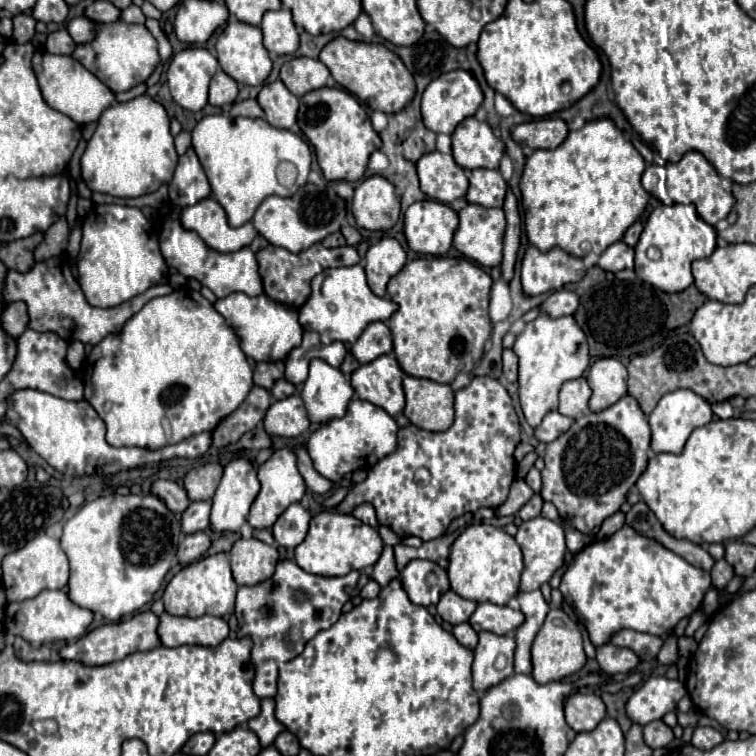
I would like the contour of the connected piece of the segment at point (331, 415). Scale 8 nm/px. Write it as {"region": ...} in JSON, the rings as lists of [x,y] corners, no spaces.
{"region":[[[313,359],[301,399],[307,407],[309,421],[325,423],[343,415],[347,403],[353,399],[353,387],[339,369],[321,359]]]}

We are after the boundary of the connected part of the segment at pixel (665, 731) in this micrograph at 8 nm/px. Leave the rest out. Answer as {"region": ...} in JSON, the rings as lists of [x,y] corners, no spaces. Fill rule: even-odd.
{"region":[[[661,719],[659,721],[651,721],[647,723],[647,727],[643,727],[643,737],[645,737],[645,743],[651,747],[651,749],[657,749],[657,747],[665,747],[673,741],[673,731],[669,725],[665,725]]]}

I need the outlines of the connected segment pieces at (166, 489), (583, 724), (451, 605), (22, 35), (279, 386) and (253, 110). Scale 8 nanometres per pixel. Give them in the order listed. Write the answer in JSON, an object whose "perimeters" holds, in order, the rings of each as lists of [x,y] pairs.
{"perimeters":[[[[155,481],[151,487],[151,493],[163,497],[167,507],[171,507],[171,511],[175,513],[183,513],[191,503],[187,497],[187,491],[175,481]]],[[[575,693],[565,703],[565,719],[575,733],[593,731],[607,715],[605,703],[595,693]]],[[[447,591],[441,595],[441,601],[437,603],[437,613],[443,617],[443,621],[451,625],[459,625],[459,623],[469,621],[475,607],[477,607],[475,601],[463,599],[455,591]]],[[[21,13],[17,17],[13,17],[13,25],[15,25],[15,31],[13,31],[13,39],[17,43],[27,43],[33,39],[35,35],[35,19],[27,13]]],[[[279,379],[279,383],[275,383],[271,393],[275,395],[275,399],[287,399],[287,397],[295,395],[295,385],[289,383],[287,379]]],[[[247,99],[241,103],[235,103],[231,109],[233,117],[263,117],[263,109],[259,107],[259,103],[255,99]]]]}

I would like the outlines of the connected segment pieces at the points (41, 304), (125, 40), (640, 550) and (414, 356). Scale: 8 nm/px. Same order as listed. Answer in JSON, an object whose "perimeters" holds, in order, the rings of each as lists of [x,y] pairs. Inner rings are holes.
{"perimeters":[[[[65,253],[65,257],[51,257],[51,259],[45,259],[45,261],[37,261],[25,273],[9,269],[7,277],[5,277],[3,303],[11,305],[16,301],[23,301],[27,305],[29,327],[35,329],[35,331],[53,331],[65,341],[71,341],[71,333],[73,333],[73,341],[81,341],[83,345],[97,345],[109,333],[121,333],[123,325],[147,301],[151,301],[153,297],[159,297],[159,295],[169,295],[171,291],[173,291],[171,285],[155,285],[155,287],[149,287],[143,295],[139,295],[139,297],[135,297],[135,299],[131,299],[127,303],[121,303],[121,305],[117,305],[113,309],[91,307],[85,301],[85,295],[83,295],[79,283],[75,281],[73,265],[69,261],[69,255]],[[65,299],[67,299],[67,303],[65,303]]],[[[125,21],[95,23],[93,41],[77,45],[71,57],[83,63],[83,67],[87,67],[99,81],[103,81],[113,91],[129,91],[131,87],[147,81],[155,65],[159,63],[157,41],[147,31],[147,27]]],[[[623,525],[617,533],[613,533],[605,541],[595,541],[583,547],[573,559],[573,565],[563,575],[559,589],[563,593],[563,601],[573,609],[575,617],[585,627],[589,641],[595,647],[601,647],[611,643],[613,635],[621,629],[633,629],[665,637],[665,633],[673,631],[681,619],[689,617],[701,605],[709,585],[711,575],[707,571],[693,567],[681,555],[663,547],[659,541],[635,531],[629,525]]],[[[419,257],[409,261],[387,285],[387,295],[399,305],[387,321],[393,333],[393,347],[401,369],[413,377],[425,377],[437,383],[451,383],[457,373],[471,373],[481,361],[485,345],[491,337],[491,319],[487,313],[491,293],[491,277],[467,259],[457,257]]]]}

